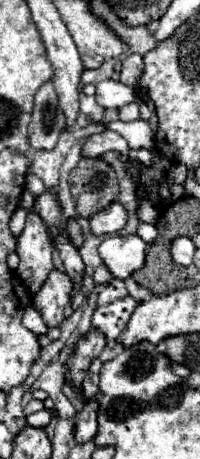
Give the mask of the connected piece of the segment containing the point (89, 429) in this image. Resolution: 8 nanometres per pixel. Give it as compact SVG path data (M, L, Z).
M90 398L86 400L82 412L76 416L76 442L84 442L84 440L92 440L96 436L96 430L98 430L98 402L96 398Z

